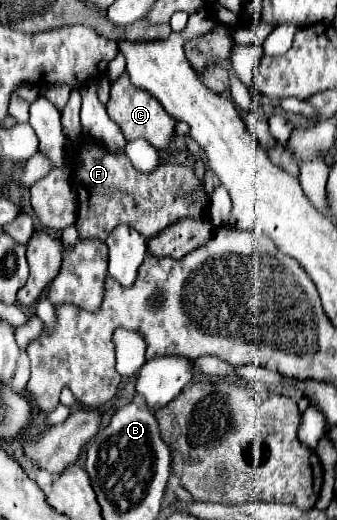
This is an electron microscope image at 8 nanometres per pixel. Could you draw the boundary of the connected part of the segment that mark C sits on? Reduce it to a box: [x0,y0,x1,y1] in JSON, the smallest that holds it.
[107,74,177,150]

